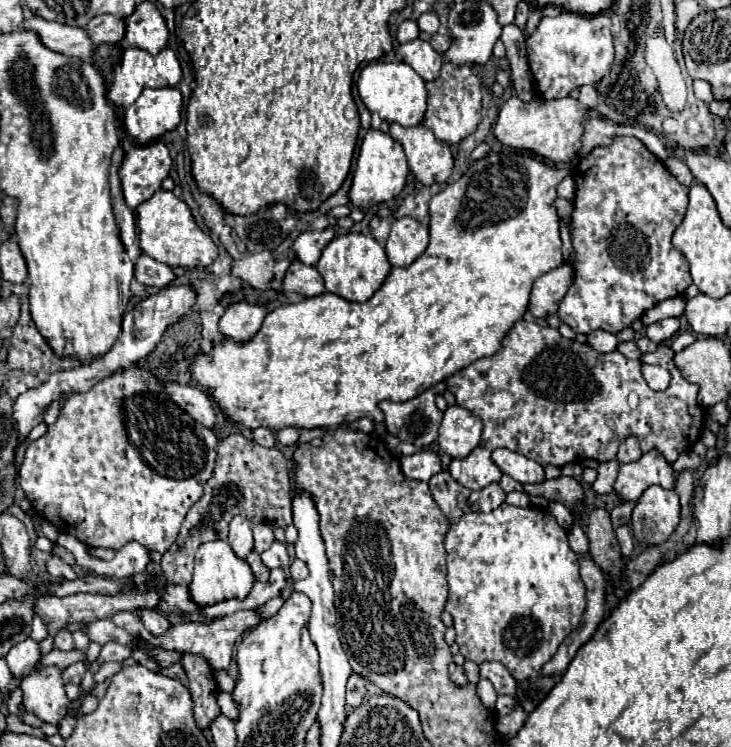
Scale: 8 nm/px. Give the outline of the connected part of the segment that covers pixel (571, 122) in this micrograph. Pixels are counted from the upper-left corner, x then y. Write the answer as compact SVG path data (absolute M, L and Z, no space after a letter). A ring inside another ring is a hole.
M512 86L511 91L511 98L503 104L495 124L495 136L499 142L519 150L533 150L551 162L569 162L573 156L577 156L583 136L583 120L589 116L589 108L585 104L571 96L559 100L537 98L523 102L517 98Z

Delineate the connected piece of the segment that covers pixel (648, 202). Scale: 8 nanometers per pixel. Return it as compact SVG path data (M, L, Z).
M615 138L607 148L595 148L577 164L573 178L575 230L571 240L577 262L573 266L573 284L563 298L557 316L561 322L569 324L575 332L581 334L591 334L595 330L619 334L623 328L629 328L633 320L641 318L643 312L667 298L683 296L685 288L693 284L687 258L671 244L671 236L687 212L689 188L677 182L677 178L669 174L663 162L659 162L637 138Z

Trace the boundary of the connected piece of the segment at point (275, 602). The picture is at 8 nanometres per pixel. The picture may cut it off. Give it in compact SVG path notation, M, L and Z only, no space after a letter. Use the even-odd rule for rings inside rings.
M277 596L277 598L273 598L273 600L269 600L267 604L263 604L263 606L259 606L255 612L259 614L259 616L263 616L263 618L267 618L267 616L273 616L279 608L281 608L281 604L283 604L285 600L281 598L281 596Z

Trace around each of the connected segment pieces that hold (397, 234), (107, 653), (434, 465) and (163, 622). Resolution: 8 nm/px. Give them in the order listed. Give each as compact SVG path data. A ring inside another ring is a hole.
M399 218L391 226L385 250L387 258L395 268L405 268L417 260L419 254L427 248L429 230L421 226L415 218Z
M107 642L107 644L103 644L97 662L99 664L105 664L105 662L121 662L121 660L125 660L129 656L131 656L131 648L129 646L123 646L123 644L117 644L117 642Z
M421 450L413 456L403 456L399 458L399 464L409 480L419 480L419 482L429 482L433 474L441 472L439 456L429 450Z
M141 608L141 620L143 620L145 628L155 636L161 636L171 626L167 616L161 614L157 608Z

